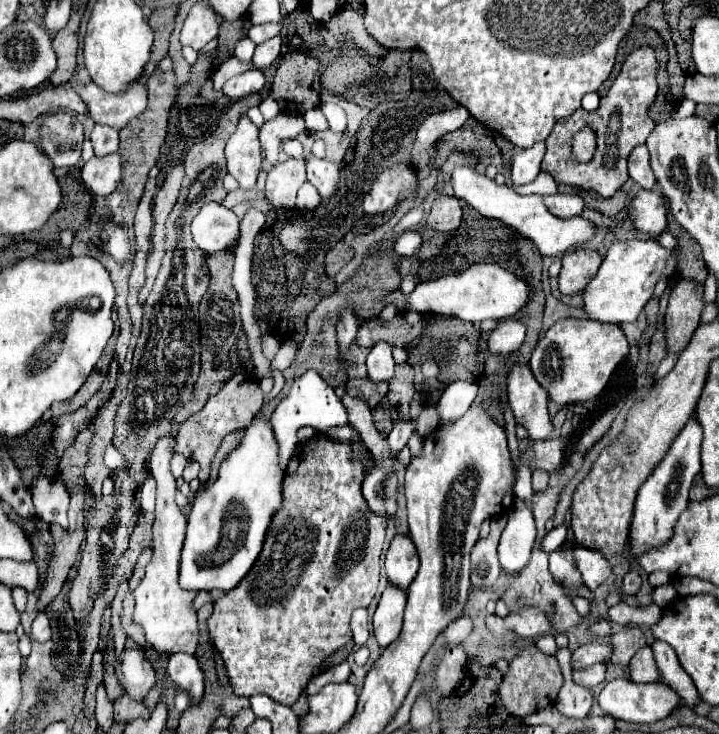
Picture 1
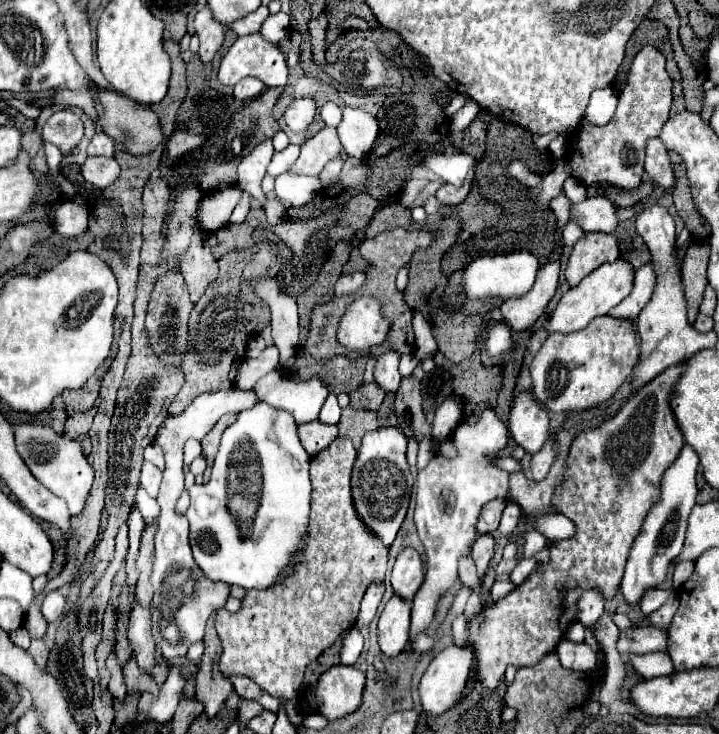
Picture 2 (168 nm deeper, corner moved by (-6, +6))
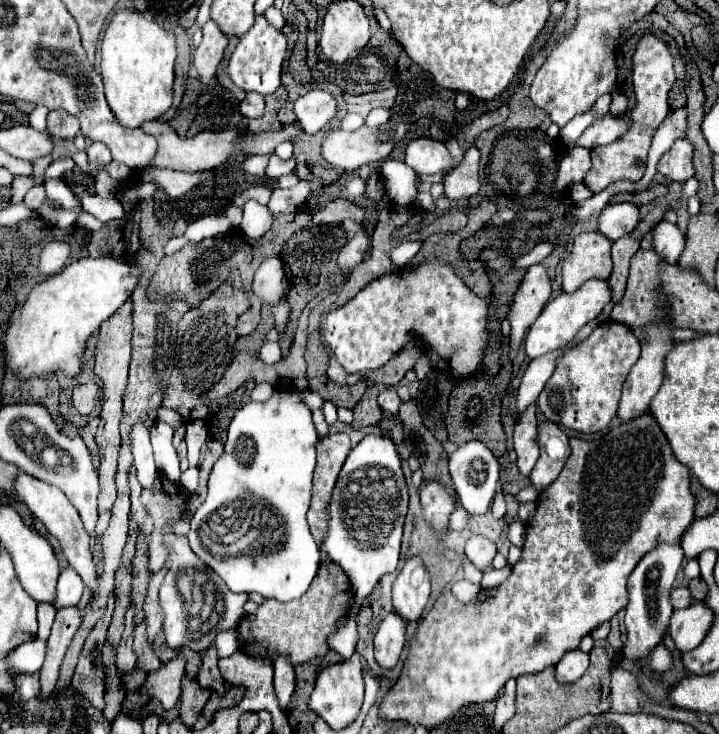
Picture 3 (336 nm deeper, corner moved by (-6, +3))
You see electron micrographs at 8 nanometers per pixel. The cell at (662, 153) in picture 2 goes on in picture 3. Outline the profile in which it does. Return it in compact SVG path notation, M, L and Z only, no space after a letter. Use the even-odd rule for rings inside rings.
M677 139L669 151L663 153L663 157L657 163L657 171L671 181L685 183L689 177L693 177L693 165L691 165L693 145L687 139Z

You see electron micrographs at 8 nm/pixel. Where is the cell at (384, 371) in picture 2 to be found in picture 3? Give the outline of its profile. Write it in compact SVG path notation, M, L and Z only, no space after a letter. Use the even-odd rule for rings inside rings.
M387 385L387 387L379 393L379 405L381 405L383 411L387 411L387 413L393 413L393 415L397 413L401 401L399 401L399 395L397 395L397 391L395 391L393 385Z

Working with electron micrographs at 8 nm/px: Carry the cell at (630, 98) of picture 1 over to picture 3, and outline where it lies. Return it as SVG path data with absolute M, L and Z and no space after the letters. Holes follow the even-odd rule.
M645 35L633 55L633 91L635 91L635 105L625 115L629 117L629 129L623 133L623 137L615 139L609 145L591 149L591 171L585 175L583 183L593 193L601 193L609 185L617 181L641 181L645 175L645 163L647 153L651 147L651 139L657 131L657 127L665 121L669 113L669 91L675 83L673 73L673 57L667 49L667 45L657 39L655 35Z

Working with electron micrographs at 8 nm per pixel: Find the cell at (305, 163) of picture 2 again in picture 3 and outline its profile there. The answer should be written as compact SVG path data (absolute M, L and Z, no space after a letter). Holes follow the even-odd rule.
M389 121L389 123L381 125L381 129L361 127L353 133L347 133L347 131L341 131L341 129L331 129L331 131L327 131L327 137L323 141L321 155L329 165L333 165L337 169L355 171L361 165L385 159L391 153L391 149L395 147L395 143L399 143L405 137L407 131L409 131L409 123L405 123L405 121Z

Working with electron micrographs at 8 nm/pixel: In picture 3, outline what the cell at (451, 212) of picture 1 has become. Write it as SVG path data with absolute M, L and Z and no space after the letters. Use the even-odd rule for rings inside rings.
M471 147L469 151L465 151L463 161L449 175L445 175L445 181L443 181L445 197L449 201L473 197L479 191L477 169L479 169L479 151Z

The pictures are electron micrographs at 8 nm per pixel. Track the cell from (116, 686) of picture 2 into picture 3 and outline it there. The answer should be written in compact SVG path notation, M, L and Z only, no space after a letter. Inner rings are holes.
M127 611L123 639L121 645L117 647L117 669L121 675L131 673L131 667L135 667L135 653L131 649L131 643L133 643L133 621L131 621L131 611Z

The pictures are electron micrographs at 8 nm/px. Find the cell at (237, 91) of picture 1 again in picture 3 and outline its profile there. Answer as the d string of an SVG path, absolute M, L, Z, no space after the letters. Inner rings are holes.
M247 93L247 97L241 101L239 105L239 111L245 115L245 117L259 117L263 115L263 95L259 93Z

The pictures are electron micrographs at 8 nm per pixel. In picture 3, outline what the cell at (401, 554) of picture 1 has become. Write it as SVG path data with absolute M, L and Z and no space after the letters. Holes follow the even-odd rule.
M409 557L393 583L393 607L405 621L417 621L431 591L429 573L419 557Z

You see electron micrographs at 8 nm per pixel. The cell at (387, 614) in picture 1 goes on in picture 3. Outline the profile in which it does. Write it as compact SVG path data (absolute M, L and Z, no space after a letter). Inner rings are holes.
M391 611L379 625L375 635L375 661L383 669L397 665L399 655L405 647L405 621L399 613Z

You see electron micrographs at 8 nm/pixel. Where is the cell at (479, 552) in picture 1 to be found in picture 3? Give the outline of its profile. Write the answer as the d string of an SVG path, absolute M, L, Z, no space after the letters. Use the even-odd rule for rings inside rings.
M471 537L465 545L465 555L469 557L469 561L479 569L479 571L487 571L491 569L491 563L493 563L493 557L497 553L497 547L493 541L489 541L487 537Z

